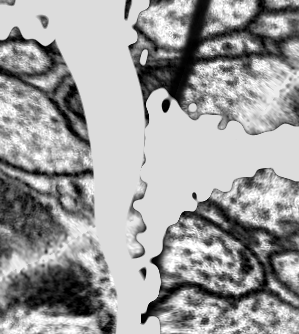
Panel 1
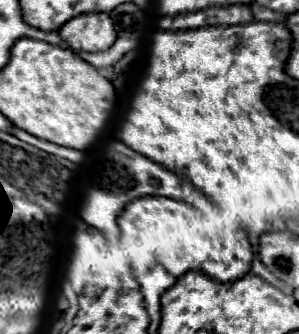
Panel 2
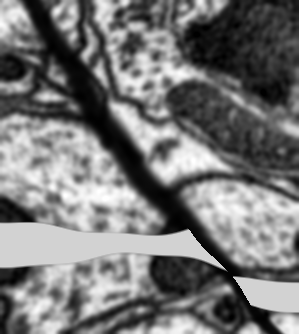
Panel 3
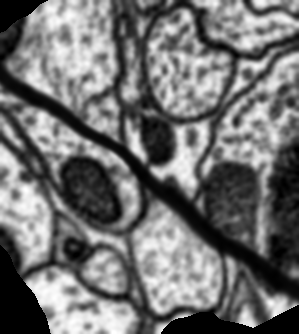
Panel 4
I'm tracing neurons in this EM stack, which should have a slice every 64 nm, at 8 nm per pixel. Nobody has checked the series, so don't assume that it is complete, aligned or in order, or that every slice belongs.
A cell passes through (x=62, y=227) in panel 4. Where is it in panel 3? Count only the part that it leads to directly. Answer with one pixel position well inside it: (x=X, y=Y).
(x=225, y=314)

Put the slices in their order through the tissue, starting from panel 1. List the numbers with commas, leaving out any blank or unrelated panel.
1, 2, 3, 4

